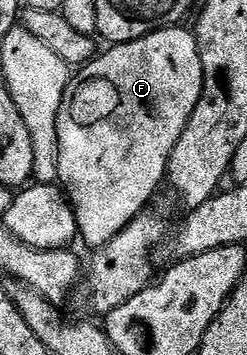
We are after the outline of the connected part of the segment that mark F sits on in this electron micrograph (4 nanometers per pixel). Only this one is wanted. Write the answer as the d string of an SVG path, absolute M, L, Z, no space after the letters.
M181 25L170 26L166 30L157 30L143 38L137 38L131 42L119 42L109 47L107 54L99 53L87 66L81 67L71 77L68 88L64 92L64 100L60 104L58 113L58 143L60 144L60 168L58 169L58 182L60 183L69 203L76 216L78 225L78 238L86 241L93 248L107 246L120 231L126 229L126 225L133 218L138 217L147 209L150 197L158 190L158 185L167 181L166 169L172 156L172 148L180 140L196 104L202 98L202 85L204 84L204 72L200 68L200 48L198 39L189 29Z

